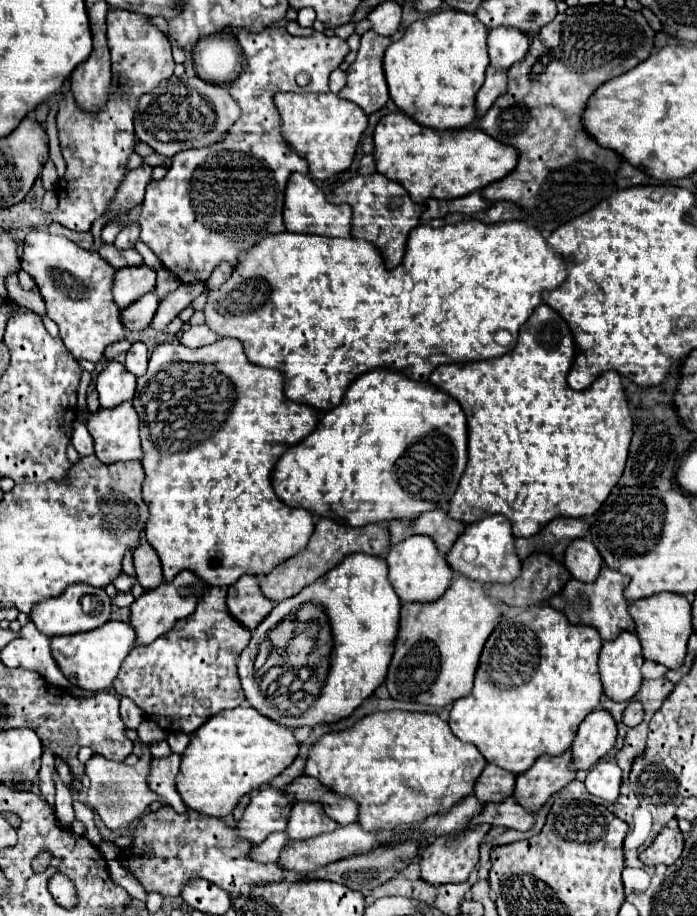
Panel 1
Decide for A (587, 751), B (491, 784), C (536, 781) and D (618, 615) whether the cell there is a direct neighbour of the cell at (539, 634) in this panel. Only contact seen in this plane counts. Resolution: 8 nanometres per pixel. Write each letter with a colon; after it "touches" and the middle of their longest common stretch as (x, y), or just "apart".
A: touches (579, 724)
B: touches (502, 768)
C: touches (538, 757)
D: touches (583, 624)

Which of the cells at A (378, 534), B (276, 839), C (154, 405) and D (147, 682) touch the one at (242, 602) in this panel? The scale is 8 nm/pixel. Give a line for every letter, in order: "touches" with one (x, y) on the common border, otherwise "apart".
A: touches (263, 592)
B: apart
C: touches (241, 576)
D: touches (232, 614)

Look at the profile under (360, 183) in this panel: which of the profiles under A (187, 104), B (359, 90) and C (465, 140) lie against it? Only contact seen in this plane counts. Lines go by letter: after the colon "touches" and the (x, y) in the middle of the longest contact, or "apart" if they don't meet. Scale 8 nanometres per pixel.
A: apart
B: apart
C: touches (402, 186)

